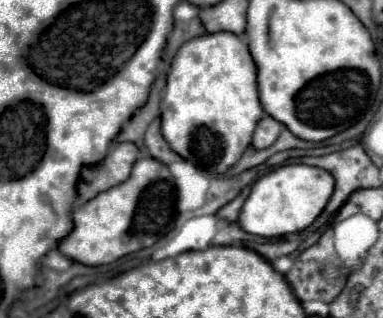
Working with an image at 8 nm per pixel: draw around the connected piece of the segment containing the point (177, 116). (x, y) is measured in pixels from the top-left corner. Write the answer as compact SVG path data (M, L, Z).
M227 31L207 33L181 45L167 75L167 89L163 101L165 109L161 113L161 131L163 137L169 141L171 149L177 151L183 159L195 163L199 169L217 173L227 171L239 161L239 157L251 143L257 121L263 117L263 107L257 95L255 63L249 55L247 45L235 33Z

